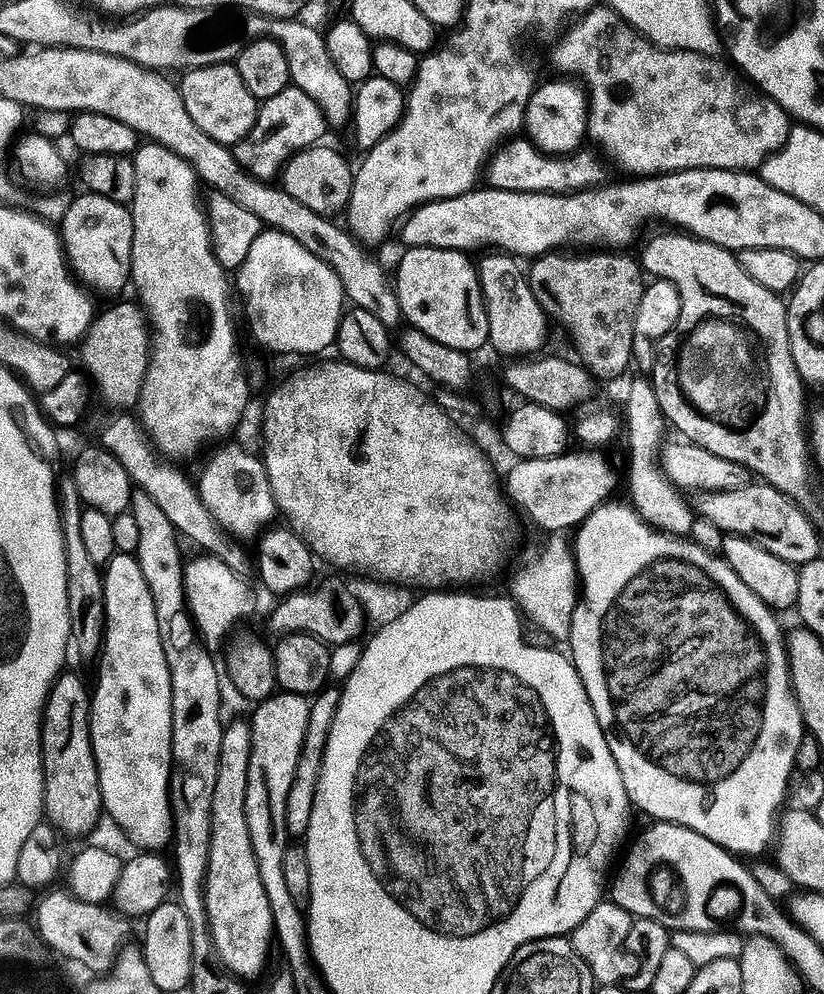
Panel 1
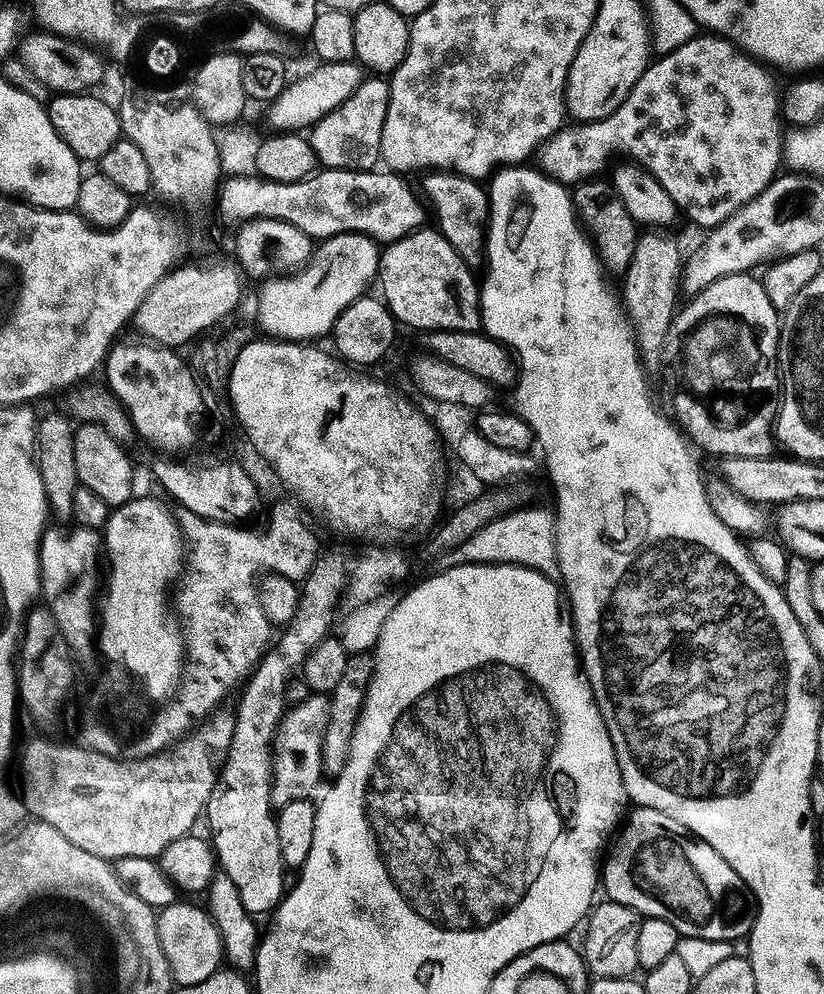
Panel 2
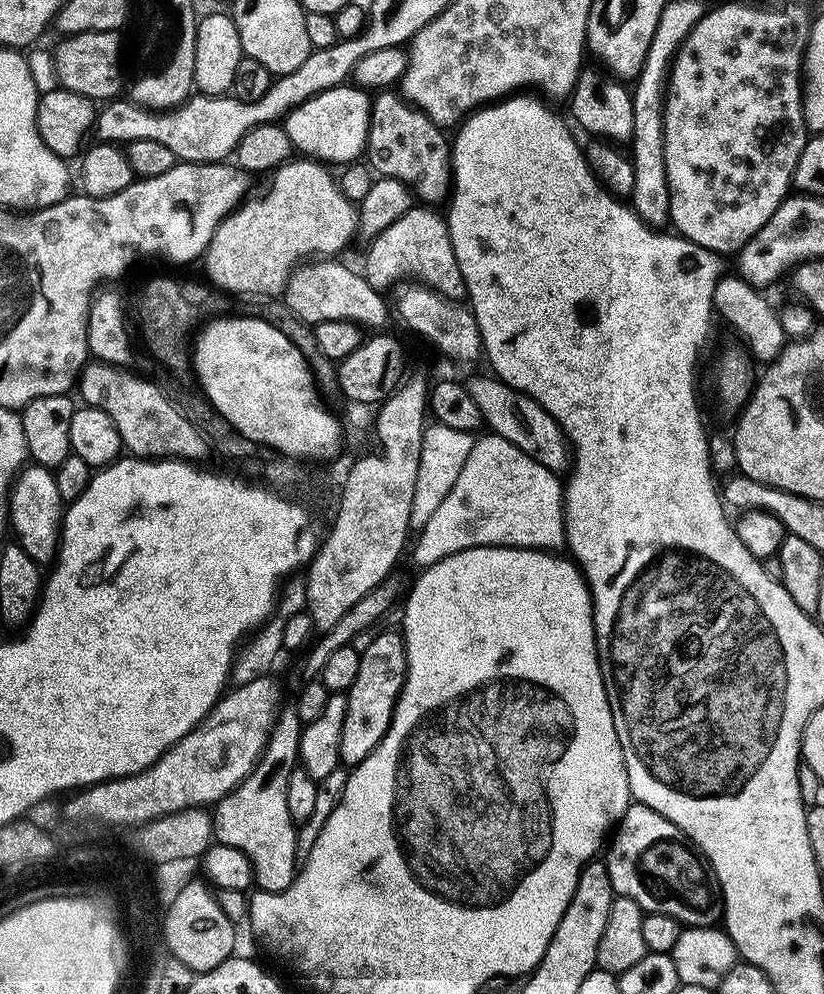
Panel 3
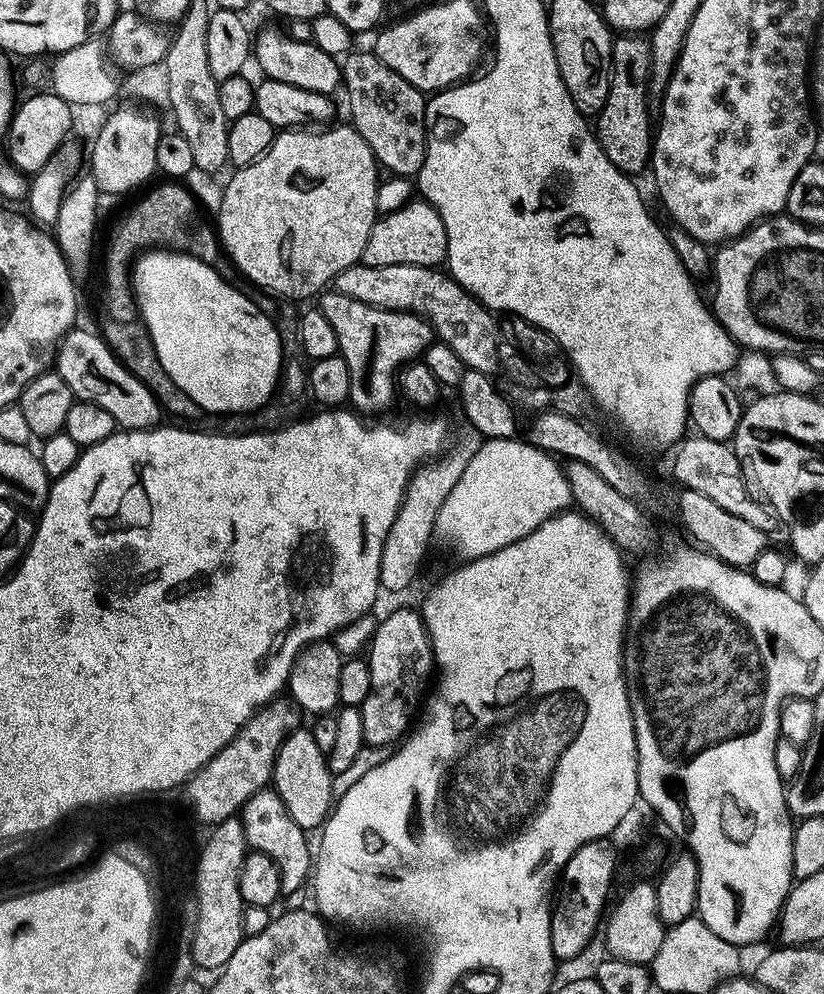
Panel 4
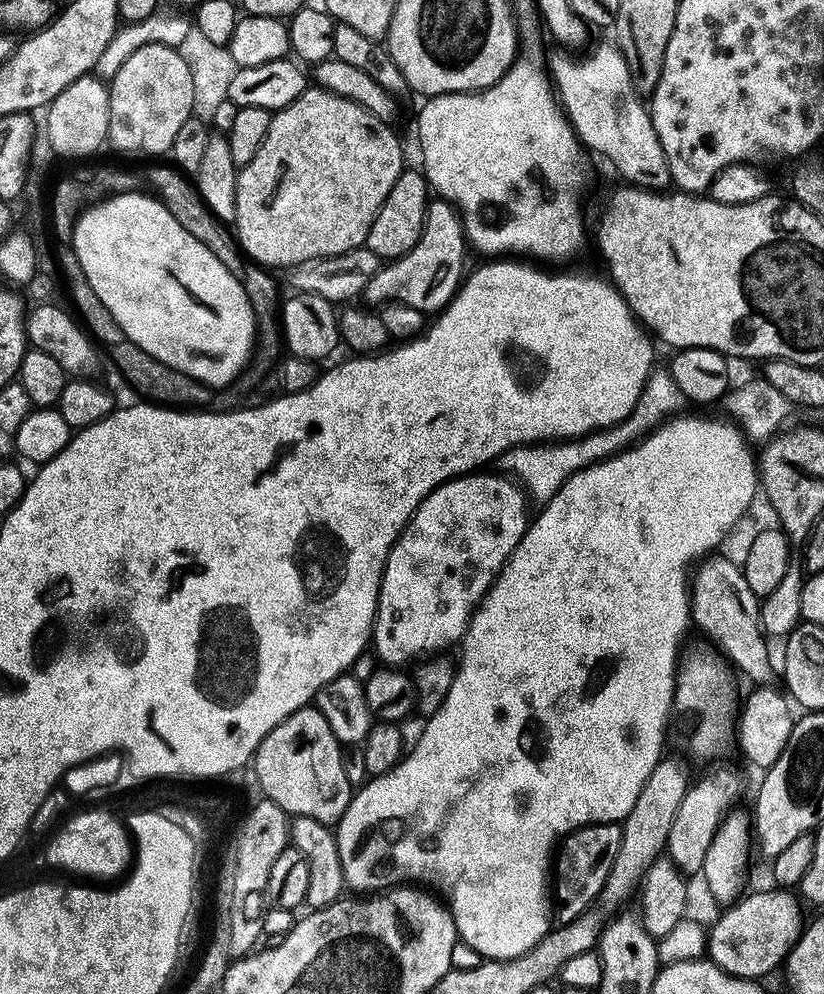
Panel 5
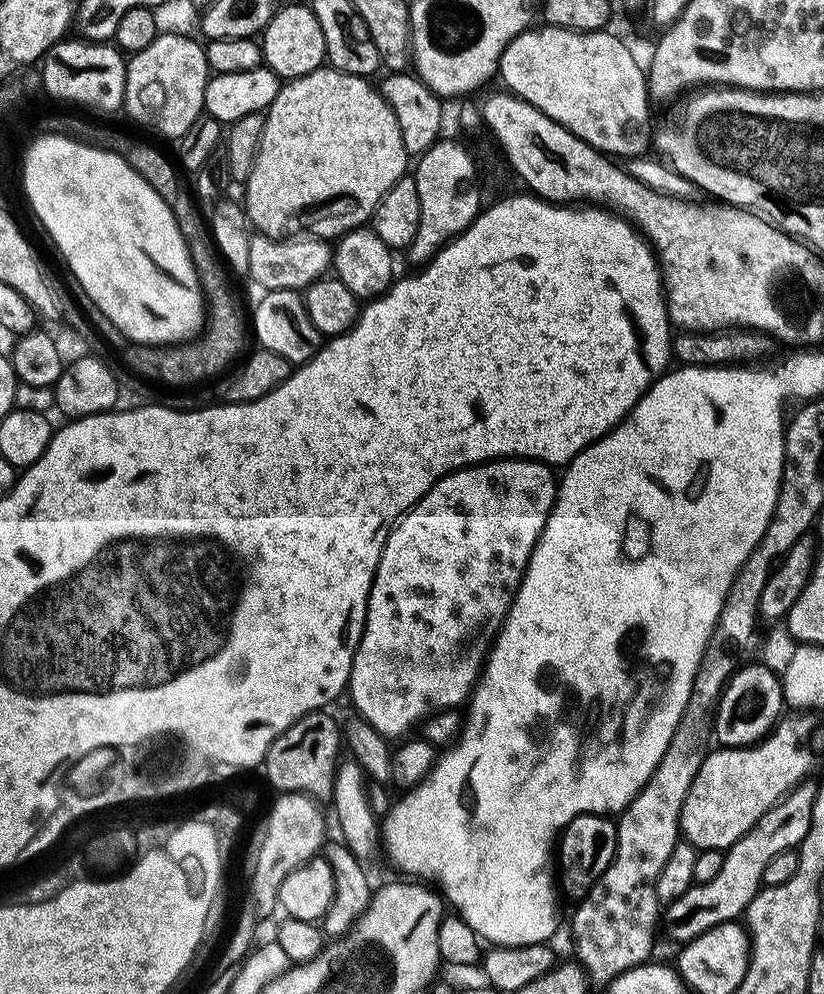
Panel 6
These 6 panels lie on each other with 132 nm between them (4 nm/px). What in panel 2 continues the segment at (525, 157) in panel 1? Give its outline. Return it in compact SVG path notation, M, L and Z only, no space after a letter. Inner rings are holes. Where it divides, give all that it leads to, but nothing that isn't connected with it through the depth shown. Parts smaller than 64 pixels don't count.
M715 34L697 35L696 39L686 42L686 46L661 55L659 59L649 64L646 74L642 74L638 86L634 86L630 98L626 98L624 105L610 118L597 120L595 124L580 124L576 126L573 132L565 130L541 144L538 153L538 167L540 171L545 172L552 180L557 180L559 184L575 186L584 184L587 180L597 179L606 170L608 172L610 168L608 163L616 155L620 155L622 156L620 158L635 161L652 174L665 188L666 193L670 194L670 198L674 200L679 211L684 214L688 212L689 218L698 227L704 228L703 230L720 228L734 214L738 214L738 210L742 210L747 204L757 200L769 186L777 183L778 177L781 175L782 165L784 164L786 128L782 123L782 88L776 85L775 75L777 76L777 73L769 65L761 64L753 56L741 50L737 44L731 44L731 42L725 40L723 36Z

